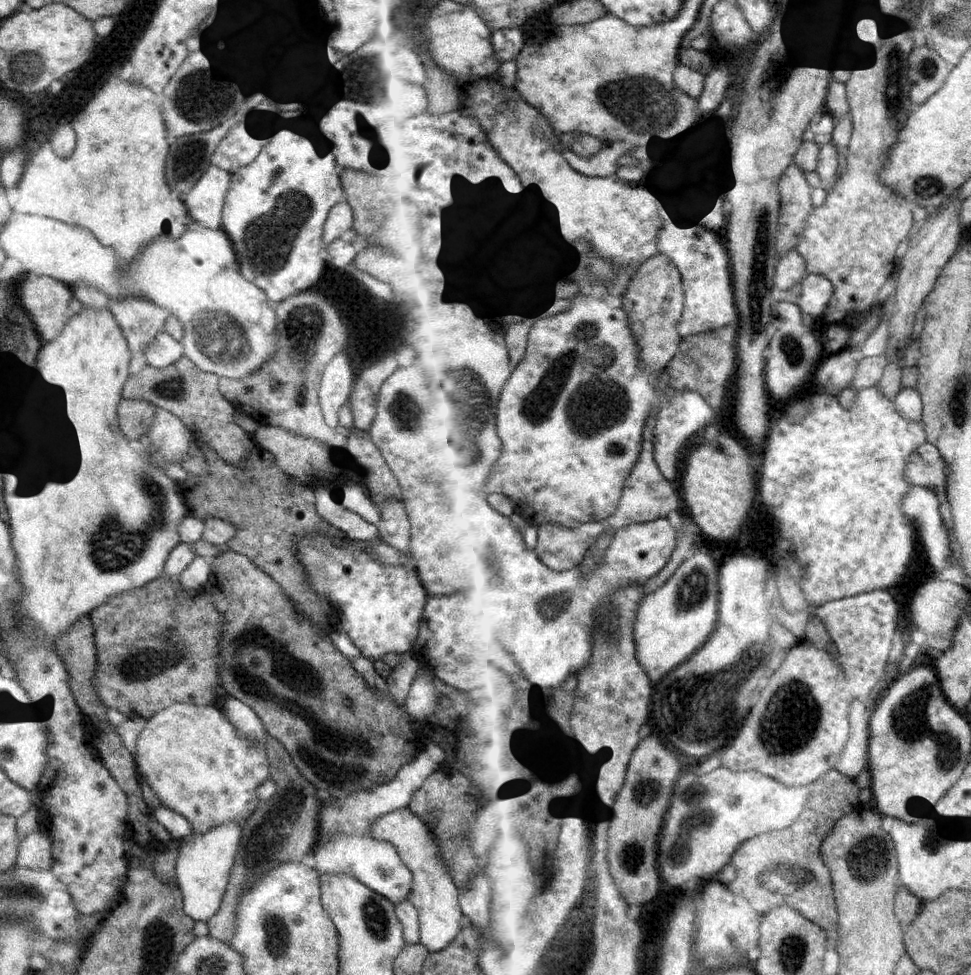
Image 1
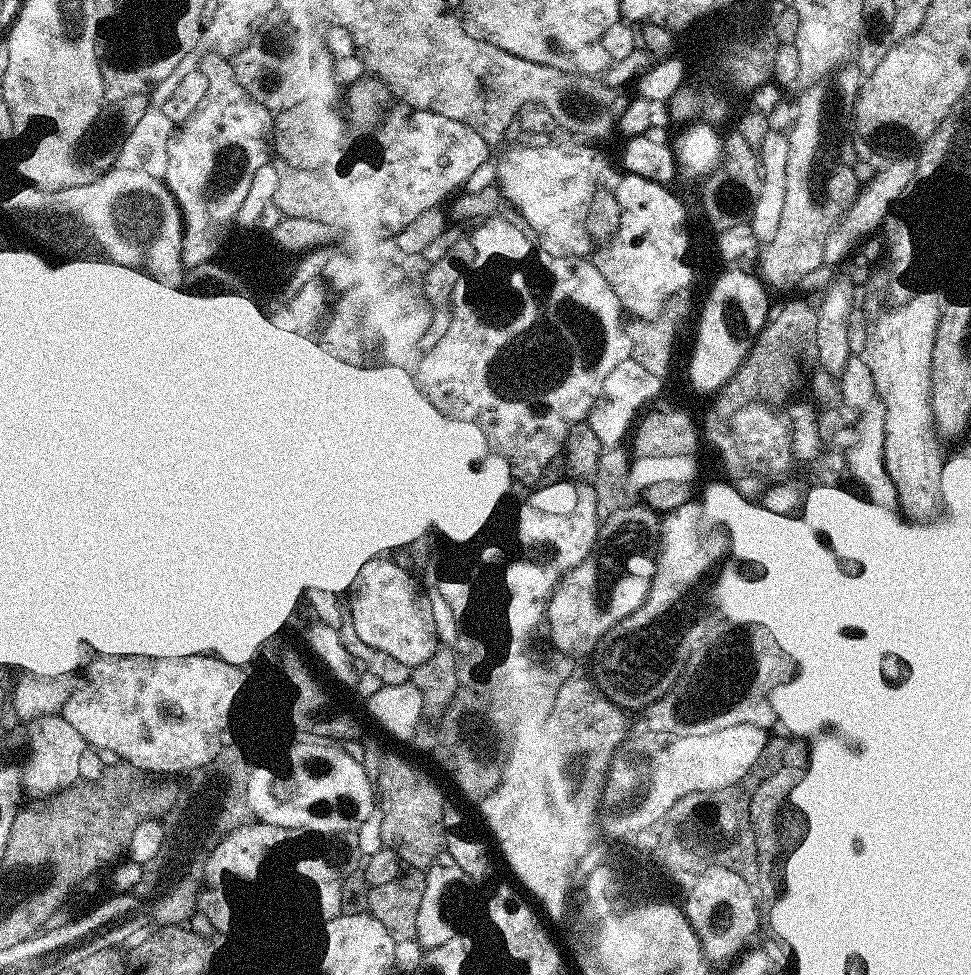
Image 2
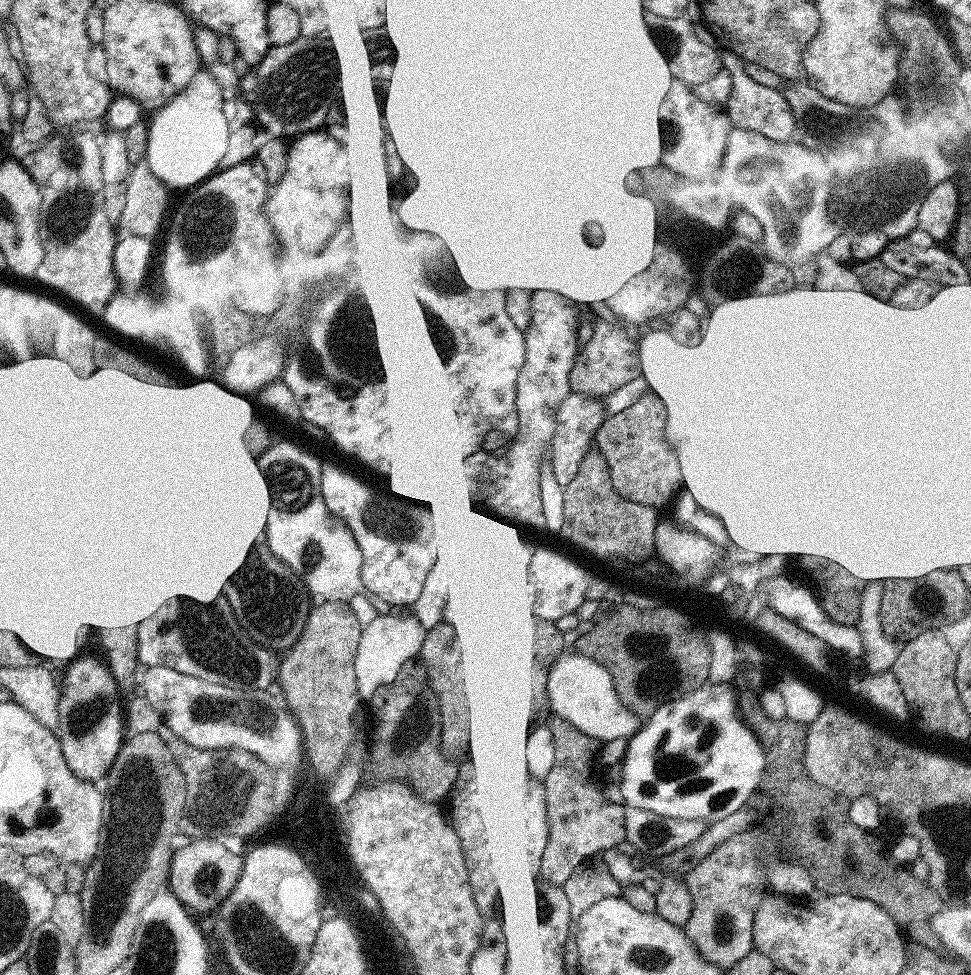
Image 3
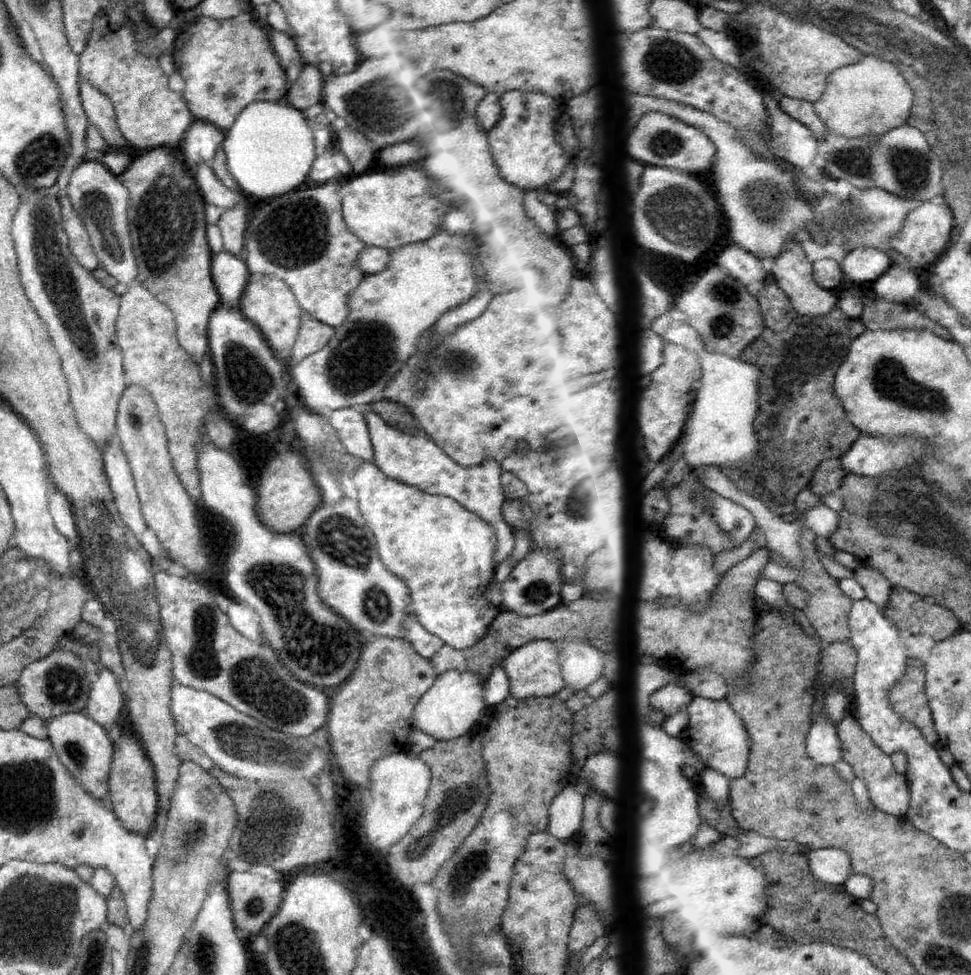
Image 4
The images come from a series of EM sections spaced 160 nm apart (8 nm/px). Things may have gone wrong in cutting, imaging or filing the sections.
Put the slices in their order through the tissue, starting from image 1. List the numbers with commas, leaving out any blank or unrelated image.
1, 2, 3, 4

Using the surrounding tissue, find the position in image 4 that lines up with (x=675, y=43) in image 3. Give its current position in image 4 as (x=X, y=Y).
(x=687, y=58)

